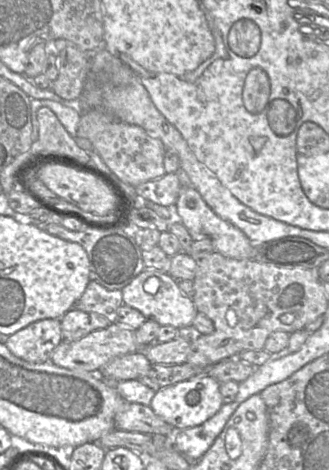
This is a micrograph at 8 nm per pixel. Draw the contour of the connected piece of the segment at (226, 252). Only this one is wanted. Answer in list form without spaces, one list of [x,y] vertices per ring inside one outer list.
[[[187,182],[179,191],[175,212],[194,240],[198,240],[201,237],[210,237],[214,244],[215,252],[234,259],[252,258],[253,243],[240,229],[218,216],[204,201],[199,192]]]

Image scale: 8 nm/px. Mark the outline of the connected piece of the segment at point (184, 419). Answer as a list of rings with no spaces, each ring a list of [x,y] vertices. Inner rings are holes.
[[[206,374],[192,377],[157,391],[149,406],[157,416],[176,429],[199,426],[223,406],[220,385],[221,383]]]

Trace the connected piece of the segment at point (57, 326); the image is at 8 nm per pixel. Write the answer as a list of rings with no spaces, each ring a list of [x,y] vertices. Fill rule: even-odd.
[[[43,319],[8,336],[4,343],[16,357],[31,363],[50,361],[54,349],[63,341],[60,319]]]

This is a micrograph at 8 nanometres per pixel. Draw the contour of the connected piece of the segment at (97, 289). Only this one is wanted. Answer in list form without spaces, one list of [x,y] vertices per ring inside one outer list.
[[[90,280],[84,293],[72,309],[101,314],[112,324],[115,323],[117,310],[122,305],[123,296],[121,290],[110,290],[98,282]]]

